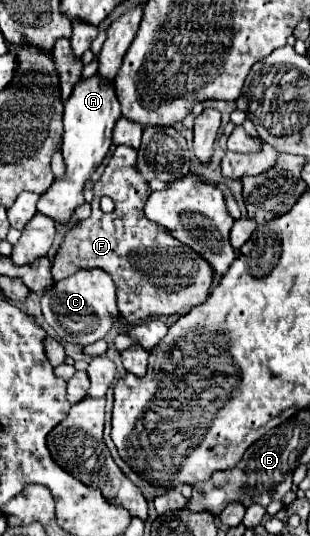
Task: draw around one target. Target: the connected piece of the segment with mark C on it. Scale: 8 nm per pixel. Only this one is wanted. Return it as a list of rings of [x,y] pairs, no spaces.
[[[101,269],[79,271],[75,277],[67,277],[67,281],[55,283],[53,289],[43,295],[41,307],[45,323],[51,327],[53,335],[61,341],[81,347],[103,339],[113,327],[113,319],[119,317],[115,283],[111,281],[111,275],[101,273]]]

